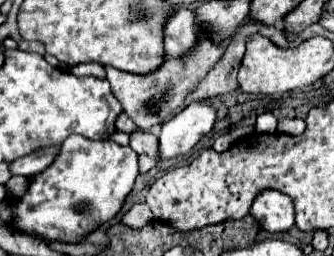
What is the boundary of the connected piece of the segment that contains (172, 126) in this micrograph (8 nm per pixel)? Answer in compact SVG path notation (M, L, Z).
M198 101L162 123L158 161L186 155L206 133L210 133L214 119L216 111L206 101Z

